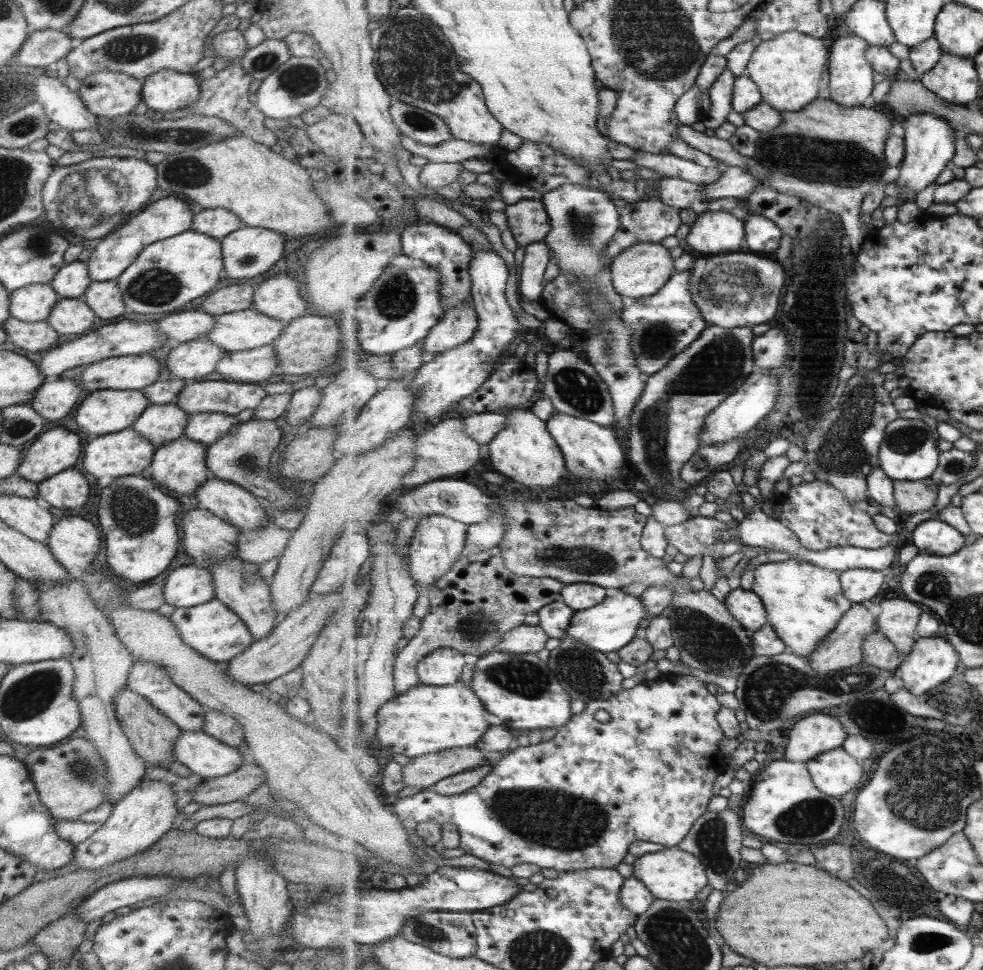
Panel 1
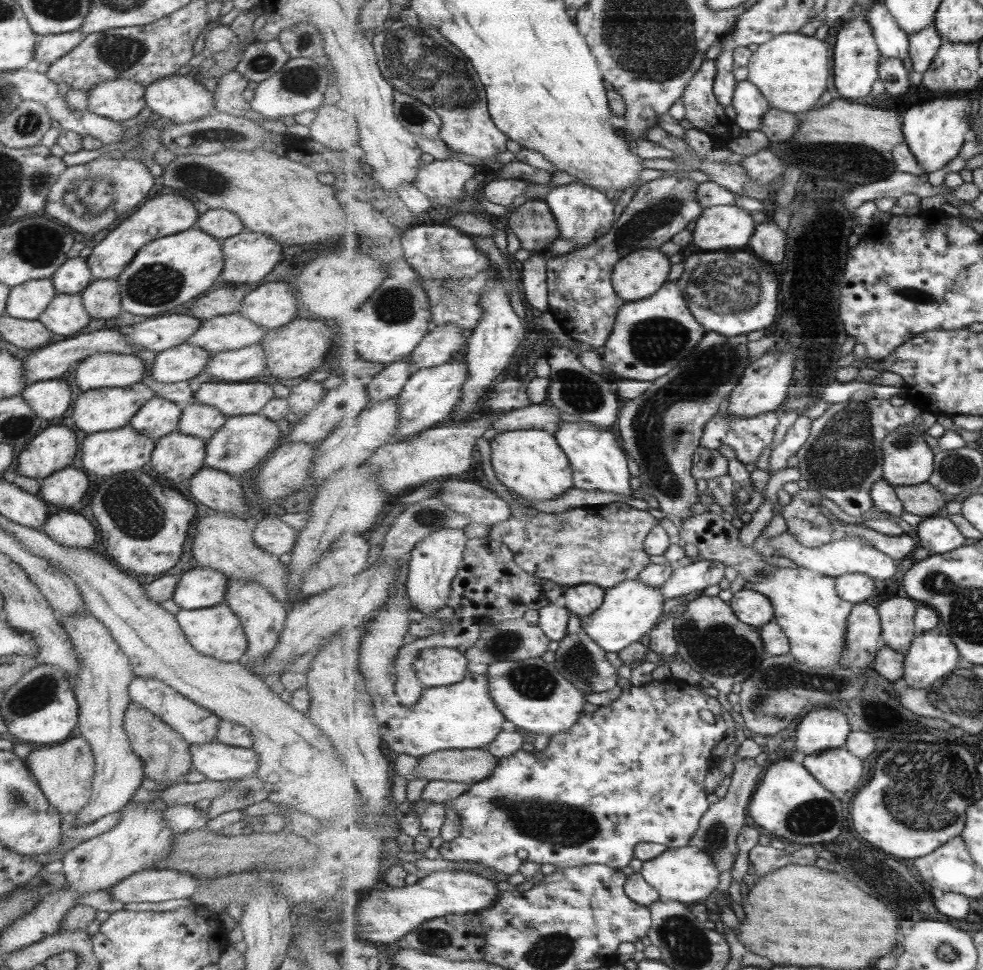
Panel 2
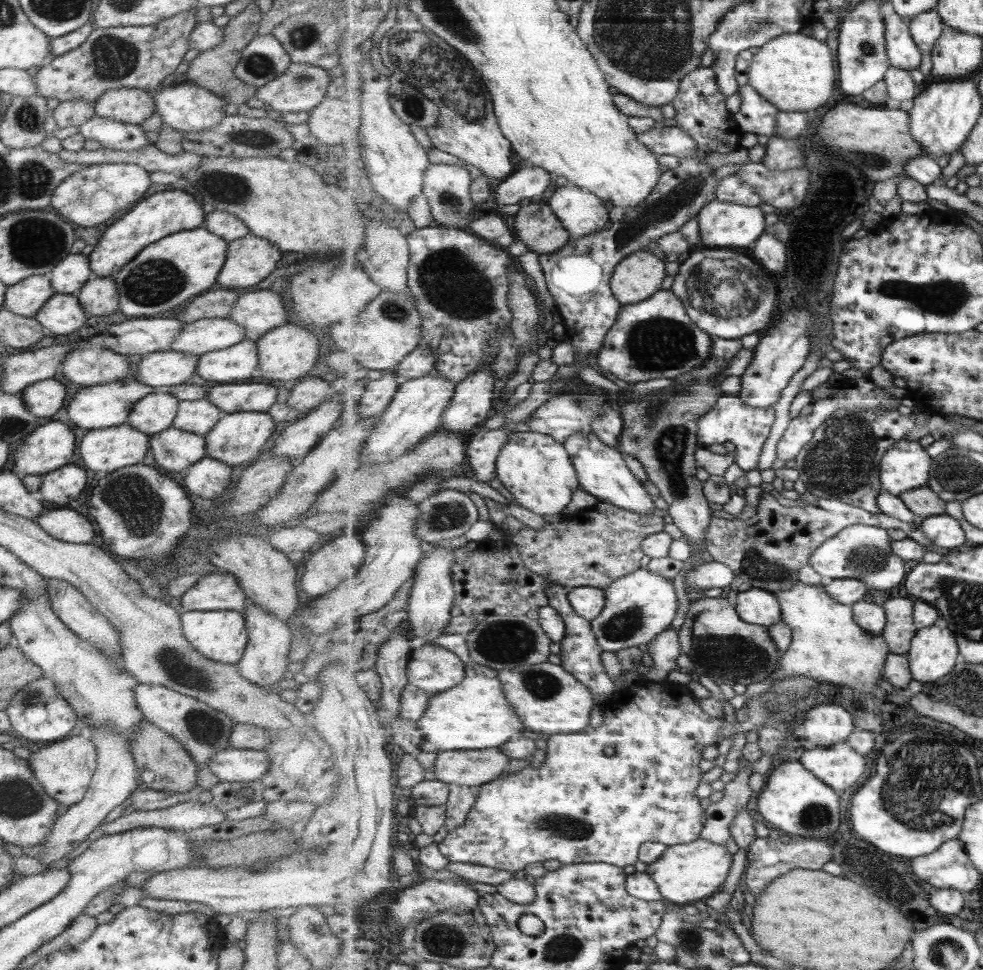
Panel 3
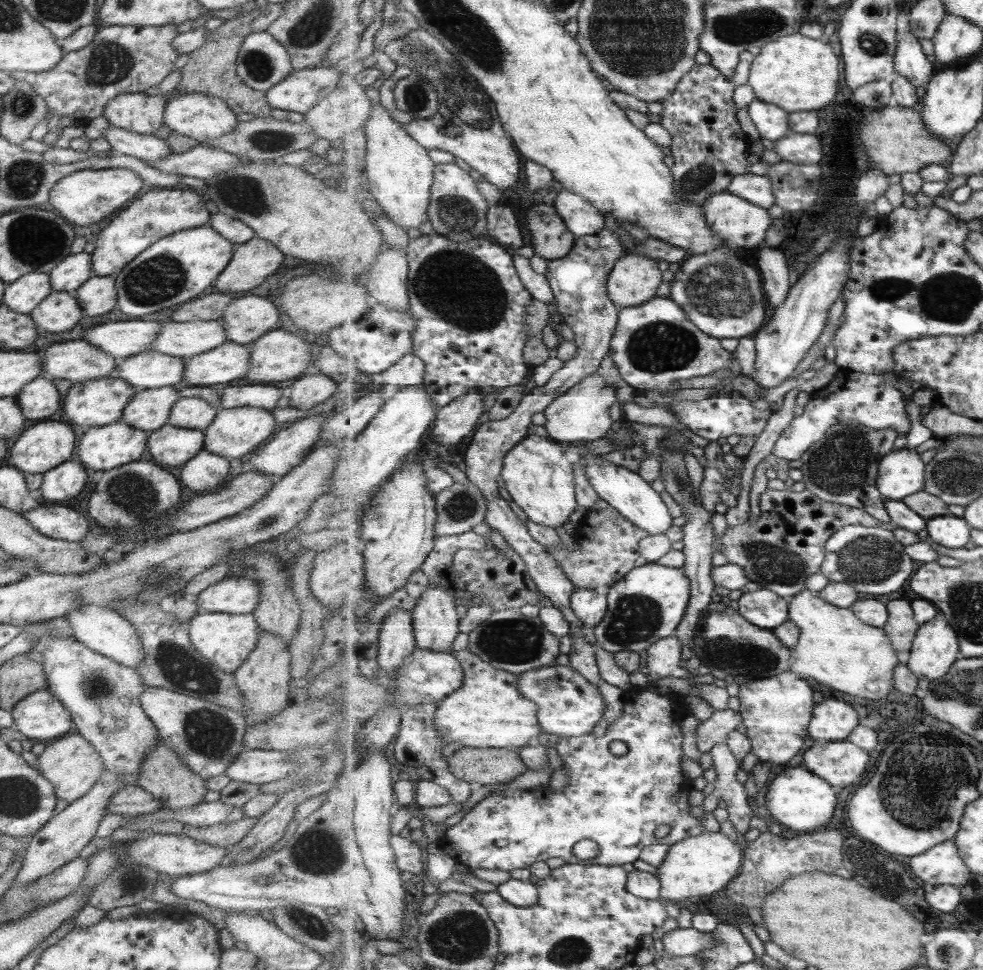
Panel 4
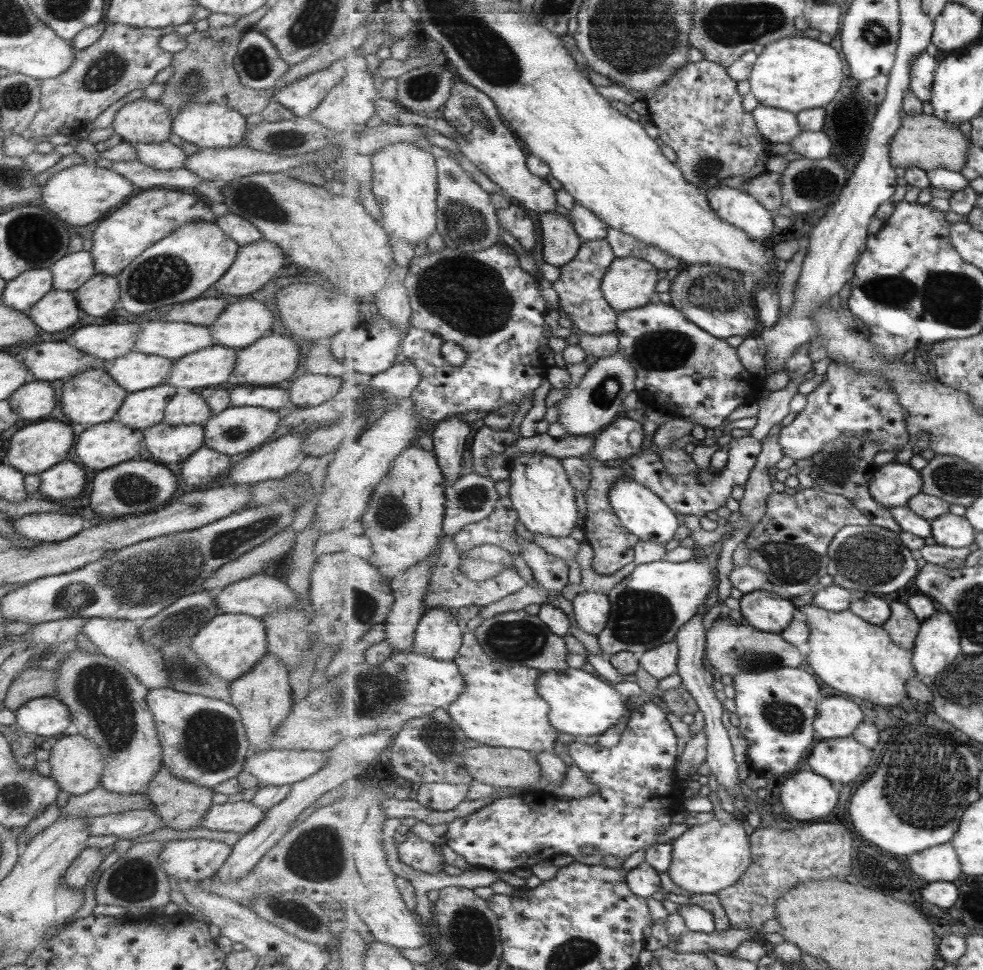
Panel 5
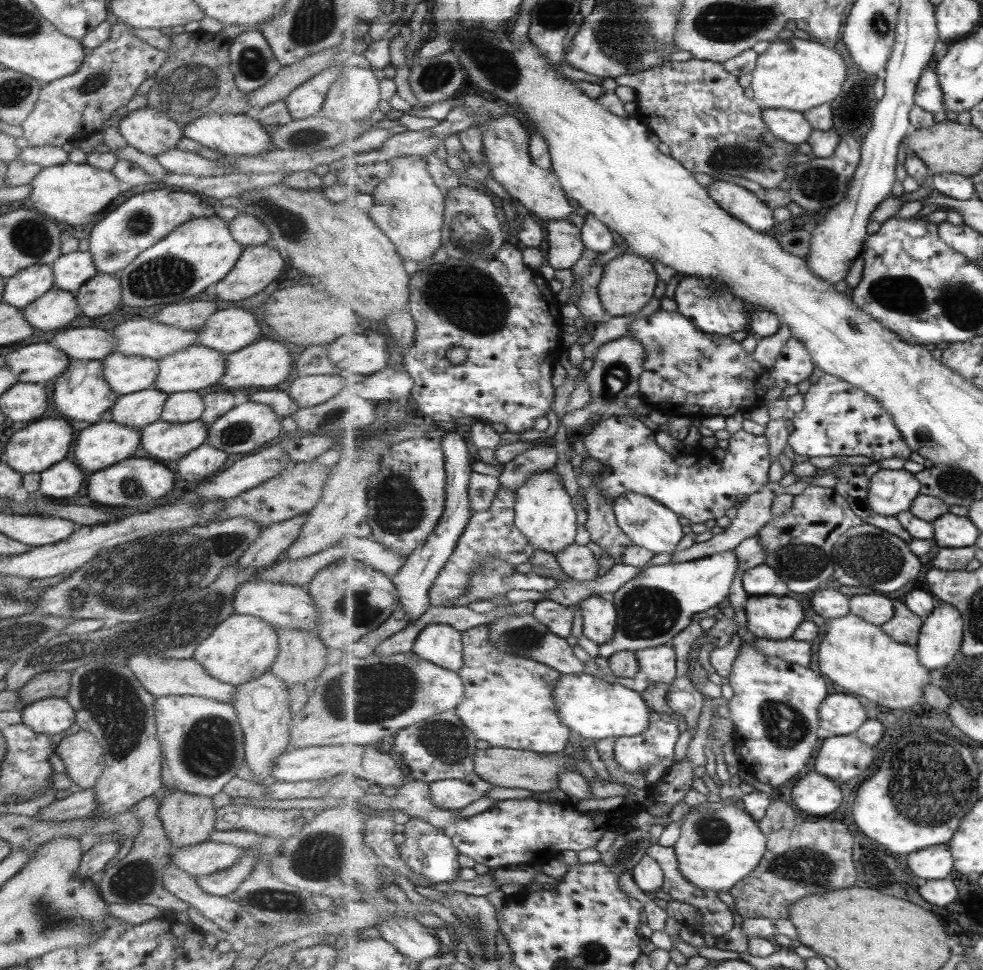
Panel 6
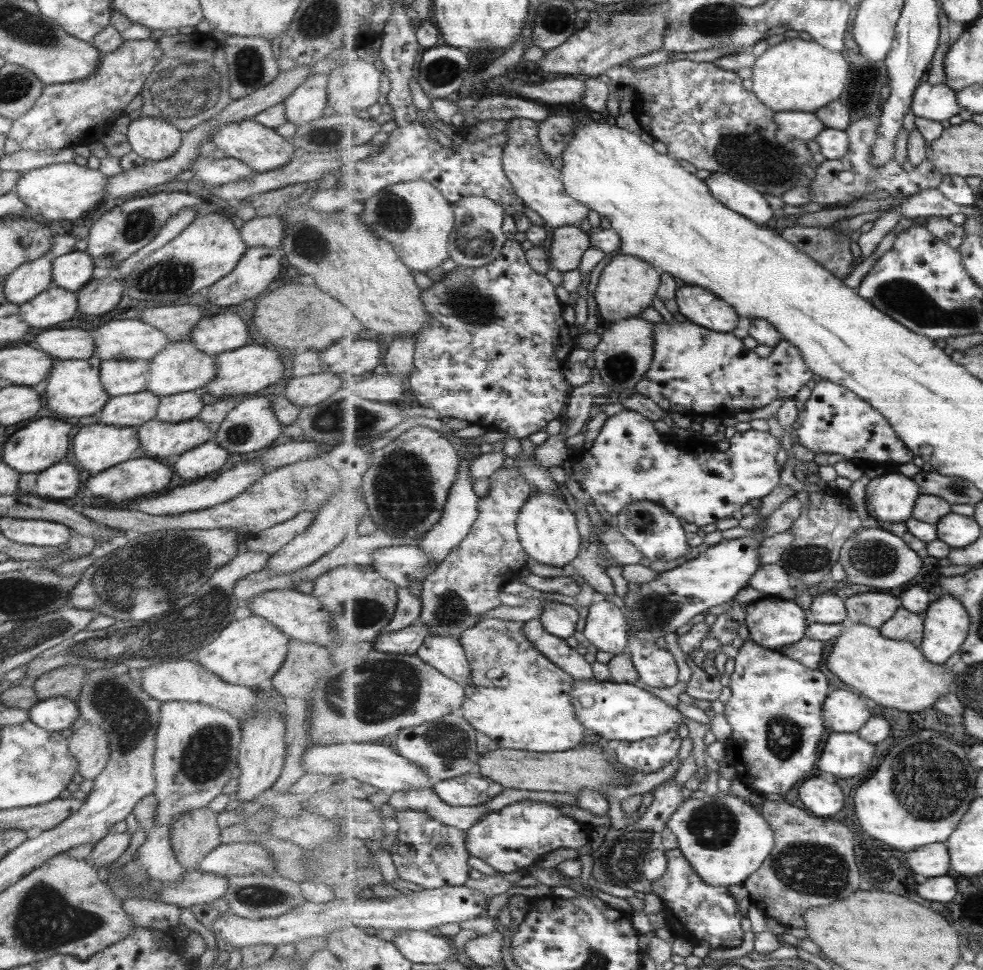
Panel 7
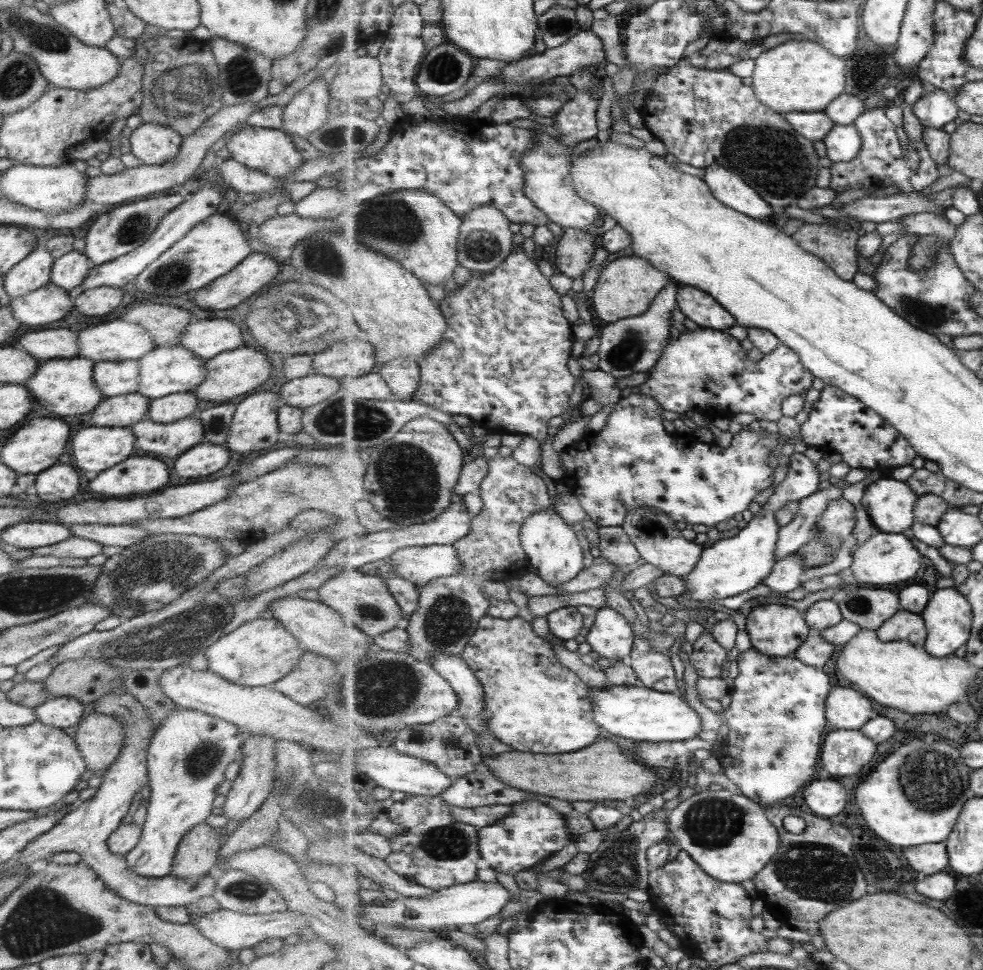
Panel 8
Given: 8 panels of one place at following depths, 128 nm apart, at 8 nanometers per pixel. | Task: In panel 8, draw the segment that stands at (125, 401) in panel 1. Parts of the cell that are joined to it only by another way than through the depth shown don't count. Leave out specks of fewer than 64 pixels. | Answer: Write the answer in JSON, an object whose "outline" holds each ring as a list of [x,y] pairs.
{"outline":[[[73,357],[69,359],[51,359],[42,361],[37,366],[35,374],[29,377],[25,388],[33,394],[35,402],[47,404],[51,408],[51,414],[57,416],[77,416],[77,414],[89,414],[104,398],[93,382],[92,360]]]}

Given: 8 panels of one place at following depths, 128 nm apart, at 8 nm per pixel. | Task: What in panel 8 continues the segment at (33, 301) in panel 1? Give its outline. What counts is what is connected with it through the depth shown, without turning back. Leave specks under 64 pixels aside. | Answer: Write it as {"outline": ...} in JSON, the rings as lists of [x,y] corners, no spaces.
{"outline":[[[36,246],[33,251],[3,275],[3,288],[9,299],[23,296],[50,283],[53,257],[46,248]]]}

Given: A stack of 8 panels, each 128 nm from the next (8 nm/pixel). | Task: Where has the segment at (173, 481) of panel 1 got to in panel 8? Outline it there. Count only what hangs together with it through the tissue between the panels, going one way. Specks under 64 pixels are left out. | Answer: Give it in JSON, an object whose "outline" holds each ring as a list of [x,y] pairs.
{"outline":[[[197,415],[171,424],[155,423],[143,418],[132,424],[130,429],[135,435],[136,448],[165,458],[176,458],[204,440],[204,430]]]}

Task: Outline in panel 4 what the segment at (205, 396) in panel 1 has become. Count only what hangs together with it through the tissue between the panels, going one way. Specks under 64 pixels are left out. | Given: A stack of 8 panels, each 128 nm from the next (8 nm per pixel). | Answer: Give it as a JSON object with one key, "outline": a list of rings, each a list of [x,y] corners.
{"outline":[[[245,384],[245,386],[223,387],[218,407],[259,407],[266,411],[275,408],[277,400],[285,394],[282,388],[275,386],[261,386],[261,384]]]}

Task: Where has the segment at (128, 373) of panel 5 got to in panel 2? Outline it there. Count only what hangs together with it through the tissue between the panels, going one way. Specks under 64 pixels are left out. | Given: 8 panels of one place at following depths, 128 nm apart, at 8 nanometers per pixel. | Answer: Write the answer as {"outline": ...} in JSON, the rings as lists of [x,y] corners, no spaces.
{"outline":[[[186,343],[157,352],[150,371],[153,382],[169,384],[197,376],[209,361],[208,354],[205,350]]]}

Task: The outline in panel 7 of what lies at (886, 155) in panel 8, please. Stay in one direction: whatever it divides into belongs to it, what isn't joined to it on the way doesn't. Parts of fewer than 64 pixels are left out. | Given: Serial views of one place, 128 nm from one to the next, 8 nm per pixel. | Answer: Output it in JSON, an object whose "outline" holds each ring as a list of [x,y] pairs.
{"outline":[[[879,116],[853,120],[846,130],[849,133],[849,152],[843,158],[825,159],[813,171],[808,170],[808,175],[812,179],[811,198],[815,206],[847,206],[854,200],[864,199],[877,190],[885,190],[897,199],[905,199],[923,190],[941,186],[946,174],[937,169],[931,158],[925,159],[919,167],[909,172],[894,157],[883,167],[875,167],[871,163],[871,158],[873,158],[873,148],[877,142],[879,128],[881,128]]]}

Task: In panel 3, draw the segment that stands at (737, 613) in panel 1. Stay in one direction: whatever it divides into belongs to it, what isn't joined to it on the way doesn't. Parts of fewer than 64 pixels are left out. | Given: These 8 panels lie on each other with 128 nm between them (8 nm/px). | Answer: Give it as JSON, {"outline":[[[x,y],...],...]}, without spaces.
{"outline":[[[750,588],[737,595],[736,609],[747,624],[772,627],[783,621],[780,600],[772,592]]]}

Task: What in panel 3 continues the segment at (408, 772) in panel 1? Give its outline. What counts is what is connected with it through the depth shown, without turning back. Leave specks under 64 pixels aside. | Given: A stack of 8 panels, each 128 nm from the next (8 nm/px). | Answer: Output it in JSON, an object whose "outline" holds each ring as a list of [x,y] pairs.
{"outline":[[[499,748],[437,754],[433,774],[447,784],[482,786],[504,776],[511,758]]]}

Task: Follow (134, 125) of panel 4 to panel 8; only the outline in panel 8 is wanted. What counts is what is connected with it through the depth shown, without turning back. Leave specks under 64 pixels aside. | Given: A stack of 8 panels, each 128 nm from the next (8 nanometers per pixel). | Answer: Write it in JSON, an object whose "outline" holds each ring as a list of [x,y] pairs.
{"outline":[[[142,122],[128,137],[130,153],[145,165],[159,165],[173,160],[179,152],[182,137],[172,128],[153,122]]]}

